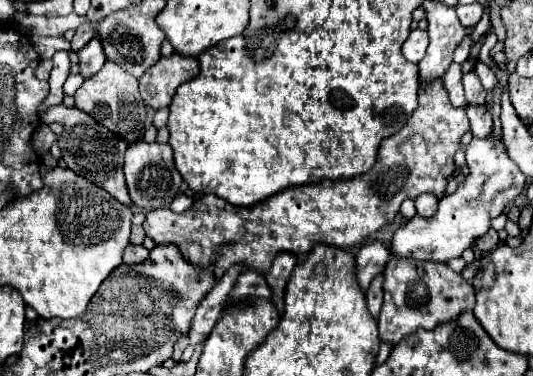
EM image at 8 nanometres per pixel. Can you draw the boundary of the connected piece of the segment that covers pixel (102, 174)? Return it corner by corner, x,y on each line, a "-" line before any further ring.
55,105
55,107
41,111
39,115
41,115
41,119
63,119
65,129
59,135
57,143
61,147
63,161
67,163
67,167
71,171
89,179
97,187
105,189
119,203
123,203
127,207
133,205
129,199
129,193
127,193
125,177
123,177
123,153
127,149
127,141
123,141
121,137
117,137
115,133
111,133
109,129
99,125
95,119
91,119
91,115
87,115
79,109
67,109
65,105

